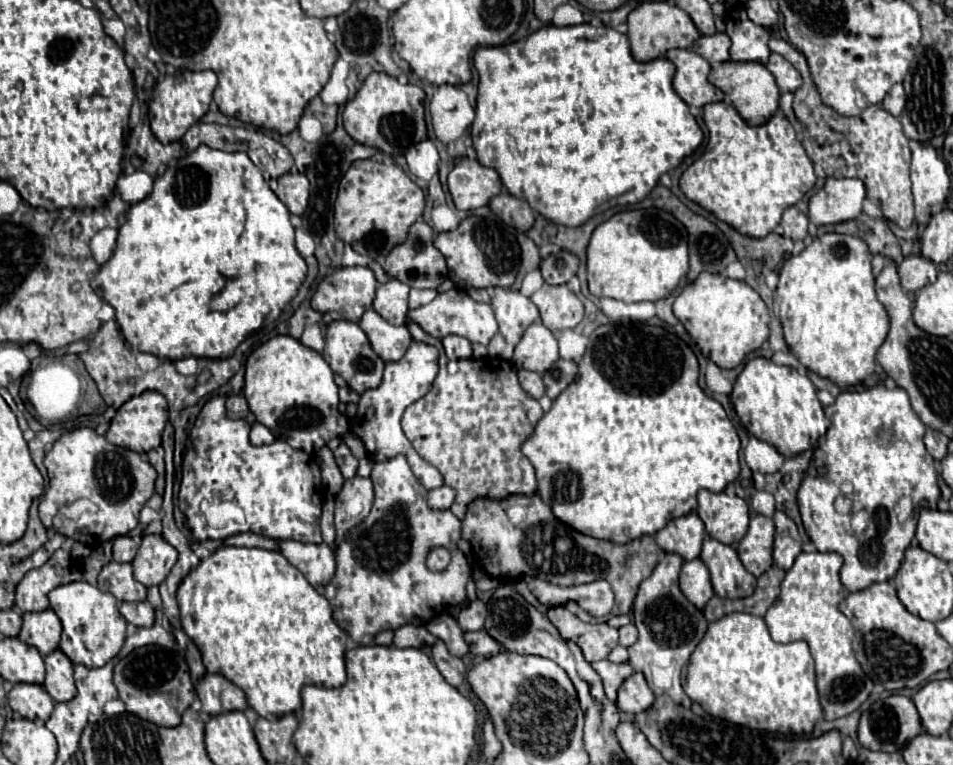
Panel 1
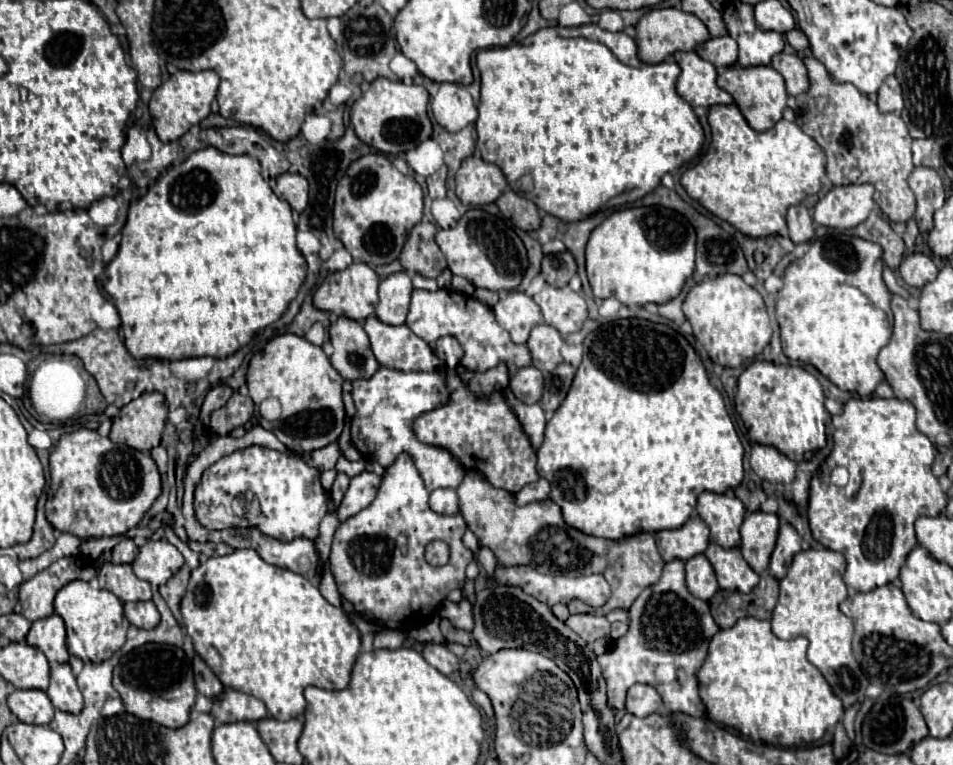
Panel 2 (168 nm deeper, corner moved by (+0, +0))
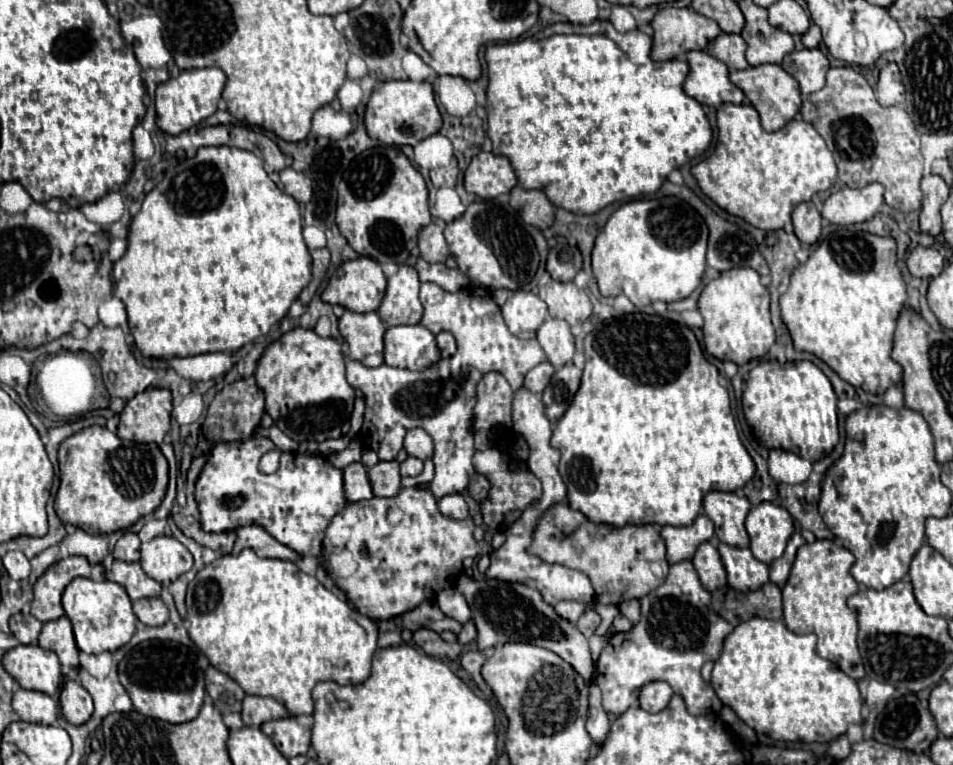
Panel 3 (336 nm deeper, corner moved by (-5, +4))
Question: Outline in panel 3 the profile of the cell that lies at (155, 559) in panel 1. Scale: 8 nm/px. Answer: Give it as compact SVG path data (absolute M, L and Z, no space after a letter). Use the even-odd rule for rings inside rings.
M154 537L142 543L142 569L162 585L170 585L192 569L192 553L174 537Z

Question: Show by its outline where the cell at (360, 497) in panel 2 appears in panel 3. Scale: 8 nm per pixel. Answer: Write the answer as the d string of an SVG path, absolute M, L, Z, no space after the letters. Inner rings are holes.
M380 461L368 471L376 497L396 497L400 493L402 485L398 469L400 469L398 461Z

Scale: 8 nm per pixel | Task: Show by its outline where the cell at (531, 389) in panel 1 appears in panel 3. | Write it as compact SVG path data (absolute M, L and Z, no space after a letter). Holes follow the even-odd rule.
M544 361L544 363L536 365L536 367L526 375L524 387L526 387L528 391L532 391L532 393L542 393L542 391L546 389L552 373L554 373L554 367L552 367L548 361Z

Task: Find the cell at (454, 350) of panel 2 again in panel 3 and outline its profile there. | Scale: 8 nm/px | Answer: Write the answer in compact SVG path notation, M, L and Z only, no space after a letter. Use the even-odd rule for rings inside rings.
M448 331L438 333L436 335L436 343L438 343L438 349L440 349L442 357L452 357L456 353L456 341Z

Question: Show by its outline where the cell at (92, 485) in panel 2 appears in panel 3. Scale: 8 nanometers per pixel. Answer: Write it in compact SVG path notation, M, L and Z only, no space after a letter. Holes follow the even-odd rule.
M98 425L86 427L68 437L60 445L58 463L60 489L56 493L56 513L62 519L62 523L80 527L90 535L104 535L132 527L140 517L152 513L160 505L168 487L168 461L156 443L144 445L136 441L124 441L116 433Z

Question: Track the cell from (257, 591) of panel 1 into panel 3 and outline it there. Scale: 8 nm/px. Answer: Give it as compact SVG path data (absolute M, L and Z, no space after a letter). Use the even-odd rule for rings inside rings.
M250 549L236 557L222 555L198 571L186 593L186 627L190 639L208 657L212 667L232 677L248 695L274 697L292 717L312 713L312 689L320 681L336 681L338 685L366 681L378 641L376 623L362 617L360 625L354 619L354 609L316 577L298 571L292 561L262 559Z

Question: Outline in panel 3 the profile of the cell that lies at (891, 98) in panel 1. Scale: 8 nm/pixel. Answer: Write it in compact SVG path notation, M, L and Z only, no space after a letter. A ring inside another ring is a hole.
M884 63L882 65L878 85L876 85L876 99L882 107L904 103L902 77L900 77L900 71L898 71L896 63Z

